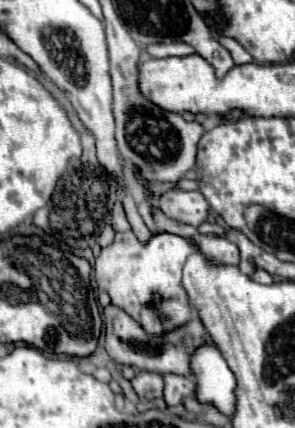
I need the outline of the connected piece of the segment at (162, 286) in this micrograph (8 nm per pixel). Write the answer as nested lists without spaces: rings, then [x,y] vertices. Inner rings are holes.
[[[133,230],[117,232],[113,244],[103,248],[99,258],[95,260],[95,280],[97,286],[109,294],[111,304],[125,310],[149,336],[161,336],[181,328],[191,318],[191,304],[181,284],[181,270],[187,256],[191,256],[193,252],[197,252],[197,246],[191,240],[171,232],[155,232],[147,242],[141,242]]]

